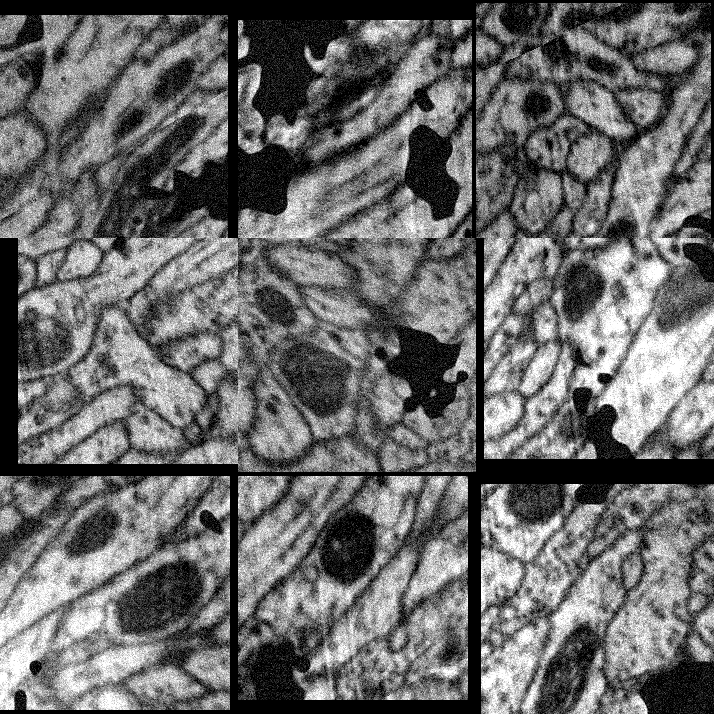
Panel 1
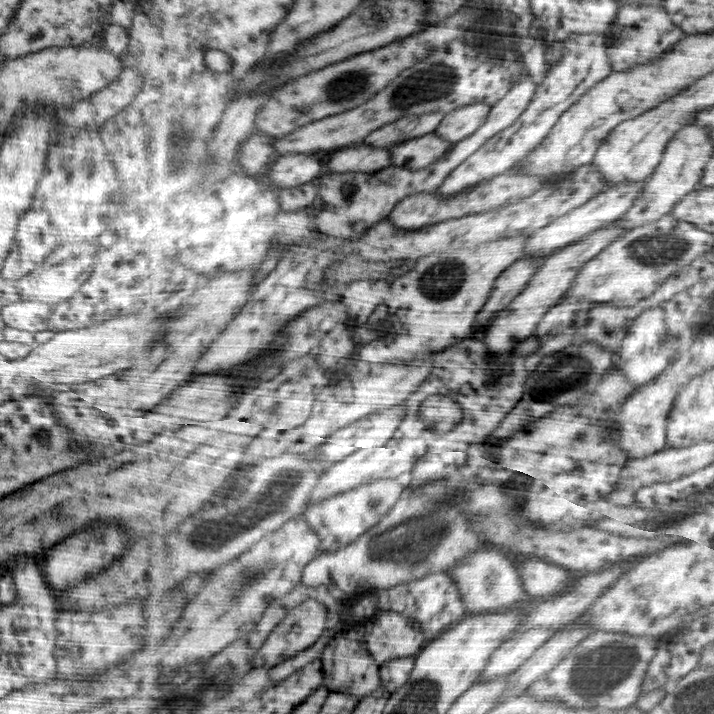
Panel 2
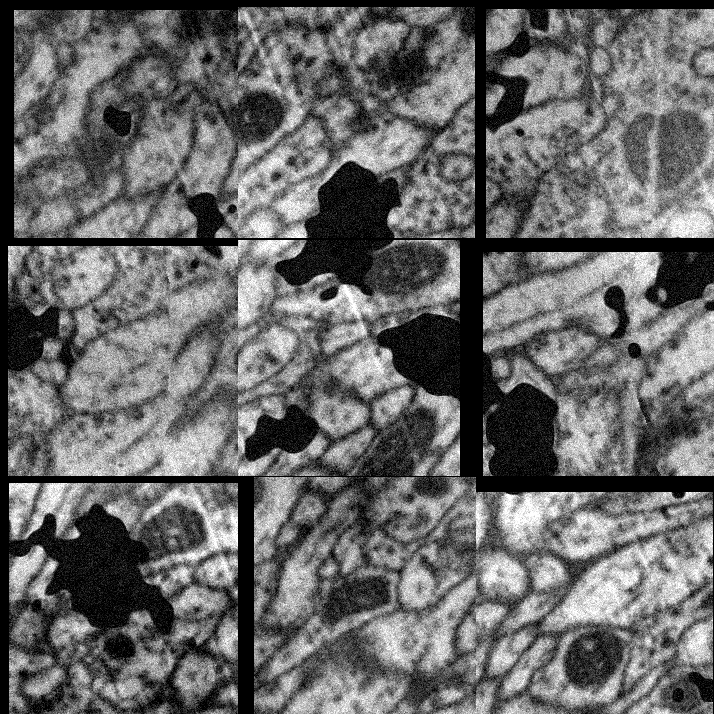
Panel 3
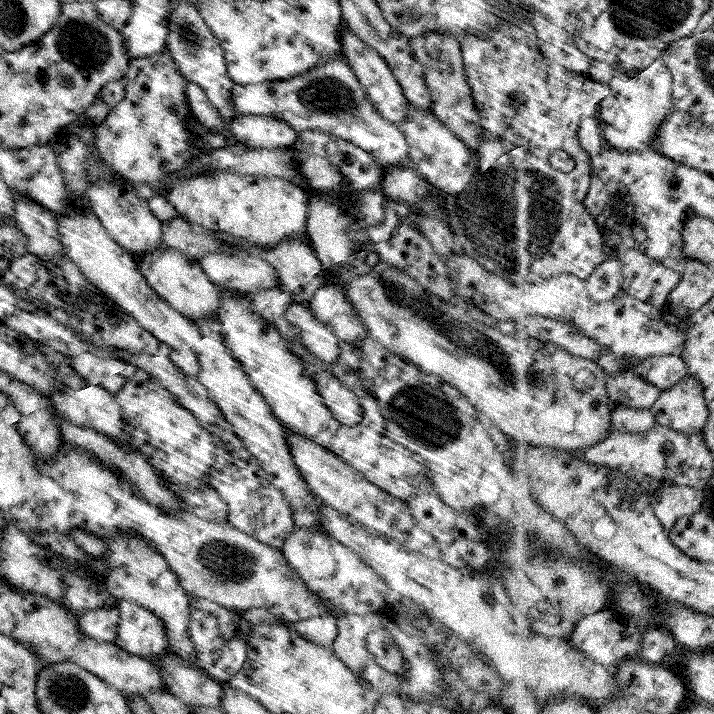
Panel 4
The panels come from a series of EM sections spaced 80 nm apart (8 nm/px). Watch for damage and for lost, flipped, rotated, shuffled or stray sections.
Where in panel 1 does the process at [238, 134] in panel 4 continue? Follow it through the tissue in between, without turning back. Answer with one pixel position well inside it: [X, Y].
[544, 363]

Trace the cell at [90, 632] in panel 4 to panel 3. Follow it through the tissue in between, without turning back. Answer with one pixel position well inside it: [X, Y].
[549, 573]

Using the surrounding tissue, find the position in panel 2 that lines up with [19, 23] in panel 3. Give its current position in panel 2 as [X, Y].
[510, 54]

